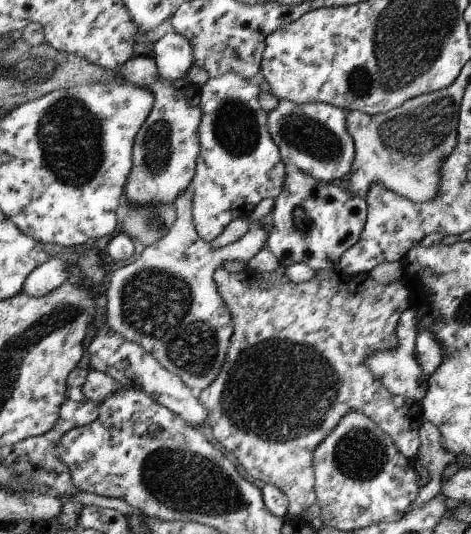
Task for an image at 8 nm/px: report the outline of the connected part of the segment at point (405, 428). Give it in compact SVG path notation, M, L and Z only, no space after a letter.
M280 265L273 272L258 272L247 268L241 273L230 273L223 267L215 271L214 279L218 281L219 292L223 298L227 298L227 308L231 308L231 316L234 316L234 334L231 336L231 356L227 356L227 368L223 368L223 372L219 372L219 380L214 380L209 387L200 393L198 399L202 401L202 405L207 410L207 434L208 437L218 445L226 454L232 454L236 463L245 470L245 474L249 474L255 480L261 480L265 484L273 484L285 494L288 498L288 514L287 518L304 517L307 508L317 500L314 476L314 451L322 444L323 440L331 434L338 424L349 412L359 410L370 417L371 420L391 436L392 440L399 447L399 452L403 452L408 459L415 458L420 447L419 427L424 421L422 405L405 397L404 395L395 395L382 383L377 380L369 368L367 368L367 358L373 352L383 352L383 350L391 350L397 346L397 334L395 328L398 328L399 320L402 318L403 312L410 309L410 293L409 289L401 280L393 282L393 284L381 284L375 282L367 273L347 274L338 269L317 270L316 275L309 281L294 283L287 278L285 274L287 266Z

